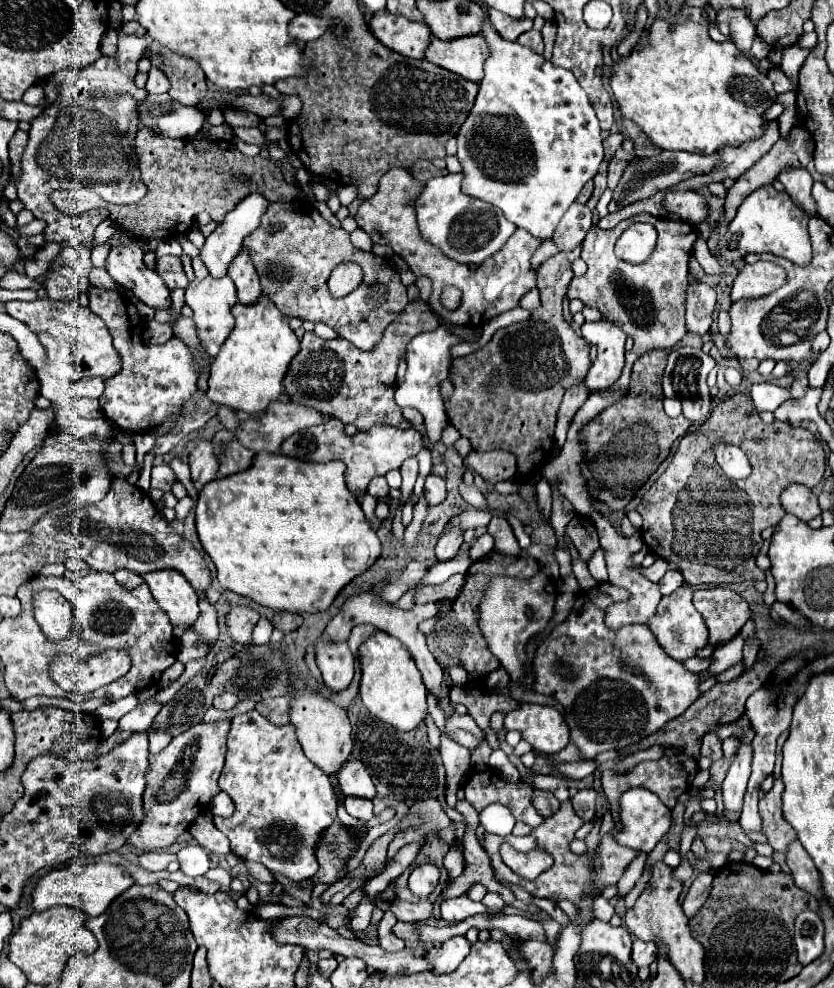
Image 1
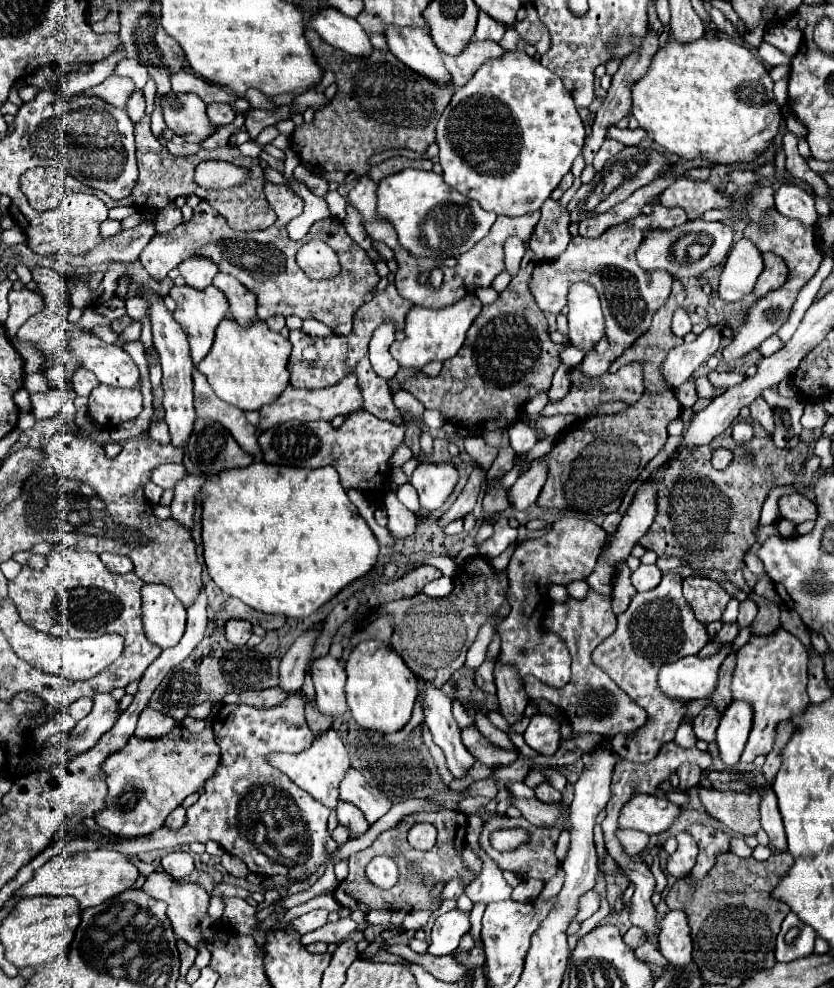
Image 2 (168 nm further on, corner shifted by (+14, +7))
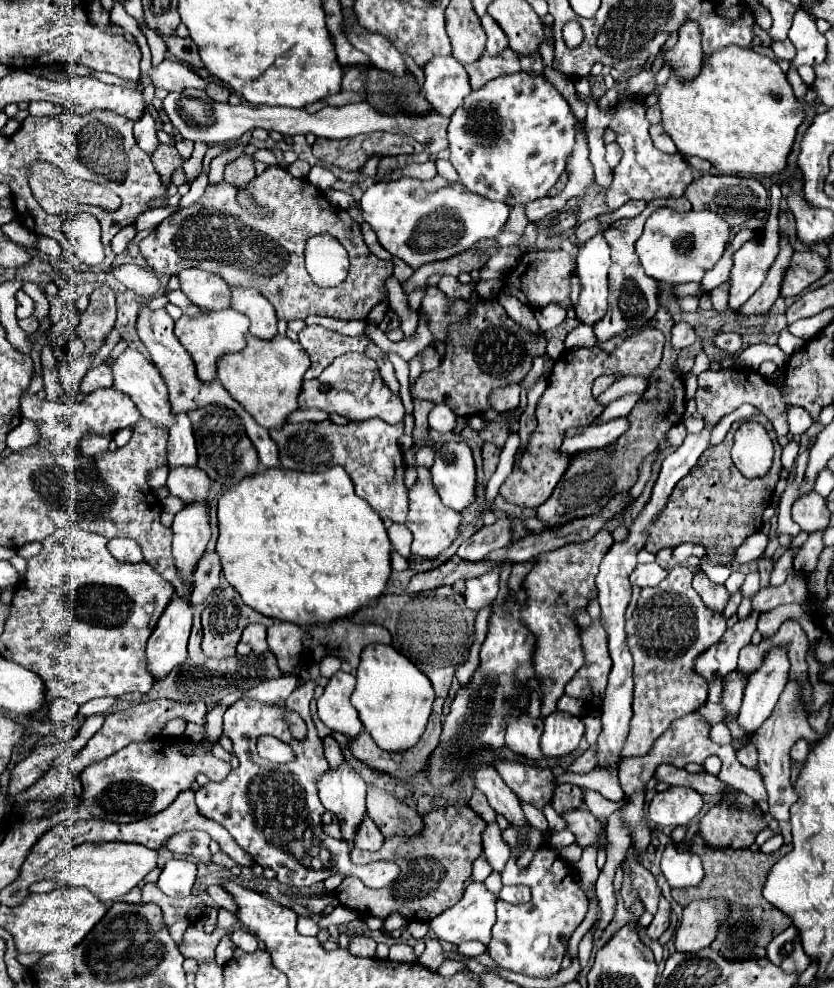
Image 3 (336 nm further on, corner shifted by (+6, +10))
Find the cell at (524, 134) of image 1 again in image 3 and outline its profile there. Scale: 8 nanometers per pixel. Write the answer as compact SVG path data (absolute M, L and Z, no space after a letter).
M522 70L498 76L490 80L490 84L486 82L480 90L470 92L464 104L452 114L448 126L450 162L458 172L462 186L486 200L504 202L510 208L548 196L550 188L566 170L566 158L570 156L574 144L576 118L570 104L544 74L528 74Z

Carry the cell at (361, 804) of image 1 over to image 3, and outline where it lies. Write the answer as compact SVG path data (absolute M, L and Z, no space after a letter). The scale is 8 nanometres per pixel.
M364 816L362 822L356 828L356 834L354 834L356 848L362 848L362 850L378 850L382 846L382 842L384 842L384 836L378 830L378 826L370 820L370 816Z

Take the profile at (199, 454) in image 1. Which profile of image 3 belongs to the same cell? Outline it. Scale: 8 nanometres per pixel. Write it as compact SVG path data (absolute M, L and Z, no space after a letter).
M196 502L186 504L182 512L174 516L172 524L174 532L174 560L180 568L188 588L192 590L192 570L196 562L202 558L206 544L210 540L210 520L208 520L208 504Z

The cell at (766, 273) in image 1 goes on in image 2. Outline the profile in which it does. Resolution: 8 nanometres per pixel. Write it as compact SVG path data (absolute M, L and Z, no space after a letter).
M764 253L764 271L758 277L758 283L754 287L756 297L764 297L766 293L782 287L788 279L788 267L782 257L774 253Z

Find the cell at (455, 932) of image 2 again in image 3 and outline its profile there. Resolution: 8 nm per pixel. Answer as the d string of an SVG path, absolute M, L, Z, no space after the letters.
M470 882L462 900L458 904L454 904L452 908L448 908L446 912L438 914L434 920L430 920L430 928L440 940L450 942L450 944L460 944L466 940L480 940L482 944L488 944L490 930L496 920L496 900L498 898L494 894L490 894L484 884Z

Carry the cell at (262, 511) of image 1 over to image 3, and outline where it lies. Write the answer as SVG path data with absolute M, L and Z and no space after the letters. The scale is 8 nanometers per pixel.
M332 466L324 472L298 472L298 470L284 470L284 468L266 468L264 472L246 476L238 484L230 486L220 496L220 500L218 500L218 528L220 528L220 536L216 542L216 552L220 556L222 574L236 588L236 592L242 596L244 604L248 604L250 608L256 608L264 616L278 618L282 622L292 622L298 626L328 624L328 622L334 622L338 618L352 616L354 612L358 612L364 606L372 606L374 600L384 592L390 570L392 570L390 568L392 544L390 544L390 538L388 538L386 528L382 524L382 518L372 508L368 508L366 500L362 500L354 492L354 484L342 466Z

